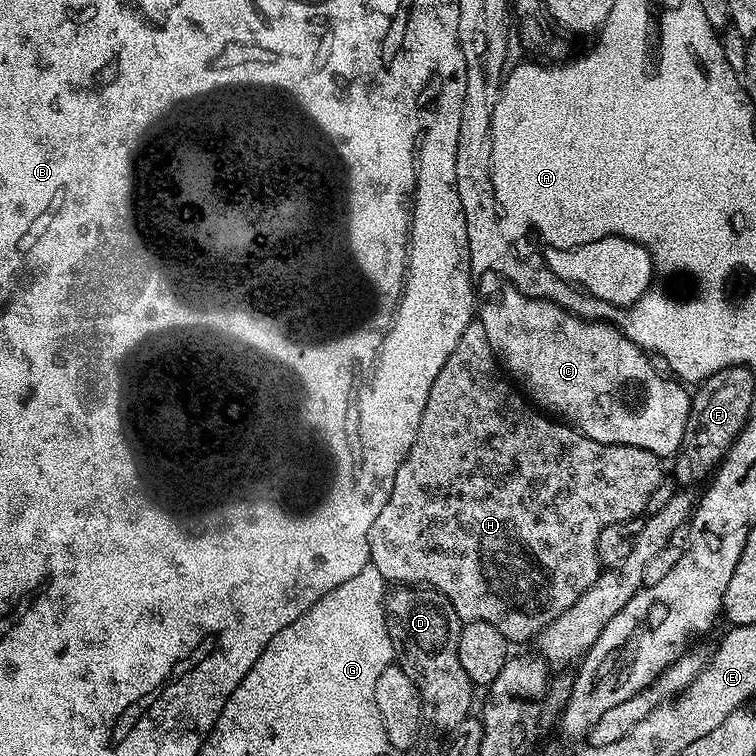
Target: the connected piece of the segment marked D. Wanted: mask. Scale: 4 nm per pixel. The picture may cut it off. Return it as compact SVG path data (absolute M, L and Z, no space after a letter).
M396 586L385 595L384 617L388 623L388 633L392 639L393 649L398 653L399 659L406 665L407 671L416 681L416 689L420 695L420 714L425 725L437 728L440 732L451 734L462 721L469 719L472 708L472 680L462 670L462 662L458 662L458 638L460 628L448 628L450 609L443 596L435 590L425 591L416 586Z

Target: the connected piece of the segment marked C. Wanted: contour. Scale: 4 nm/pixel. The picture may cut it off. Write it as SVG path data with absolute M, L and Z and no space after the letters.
M496 272L479 273L474 291L478 297L478 319L482 326L486 326L486 339L497 361L527 393L537 409L572 425L582 434L594 438L594 442L638 446L661 458L675 457L686 430L692 398L681 381L669 378L659 367L656 369L651 364L653 361L649 353L633 341L616 336L612 328L600 328L600 324L580 324L580 320L573 320L573 312L558 307L555 302L527 296Z

